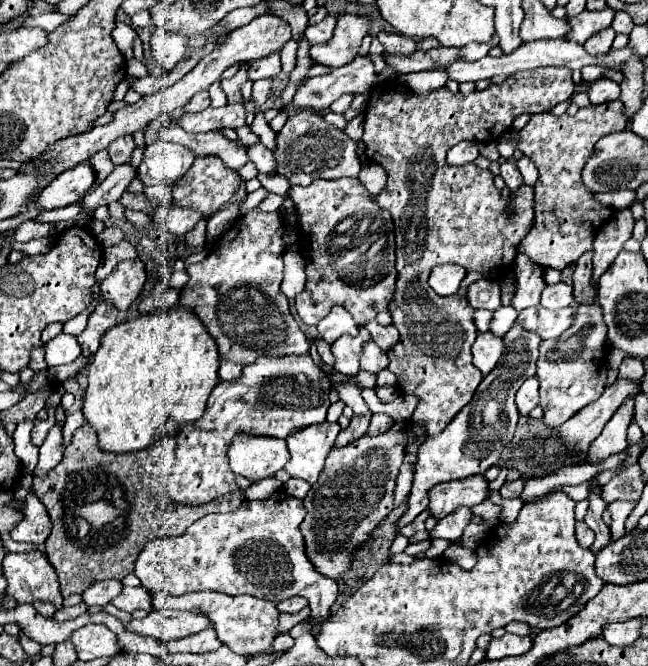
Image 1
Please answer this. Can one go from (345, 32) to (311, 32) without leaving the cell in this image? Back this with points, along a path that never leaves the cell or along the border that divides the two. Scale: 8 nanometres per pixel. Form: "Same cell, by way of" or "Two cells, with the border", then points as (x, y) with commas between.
Two cells, with the border (311, 46), (325, 44), (326, 42), (329, 42), (332, 39), (332, 36), (334, 35), (334, 30), (336, 29), (336, 24), (338, 23), (337, 17)

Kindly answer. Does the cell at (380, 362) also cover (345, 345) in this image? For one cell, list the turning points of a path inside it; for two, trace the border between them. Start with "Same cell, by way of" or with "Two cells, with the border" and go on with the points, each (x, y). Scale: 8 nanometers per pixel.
Two cells, with the border (360, 370), (360, 356), (362, 355), (365, 345), (372, 341)

